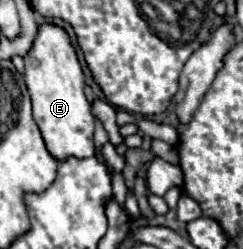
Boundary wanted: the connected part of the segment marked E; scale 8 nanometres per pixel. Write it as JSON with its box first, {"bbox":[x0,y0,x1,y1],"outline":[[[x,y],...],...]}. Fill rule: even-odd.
{"bbox":[24,23,94,161],"outline":[[[46,23],[40,27],[30,53],[24,57],[26,63],[26,87],[32,97],[34,121],[46,141],[48,153],[56,161],[68,157],[86,159],[94,155],[94,115],[84,95],[84,73],[78,63],[76,51],[64,29]]]}

